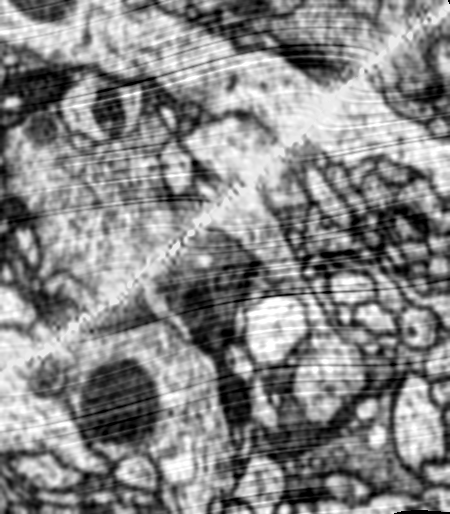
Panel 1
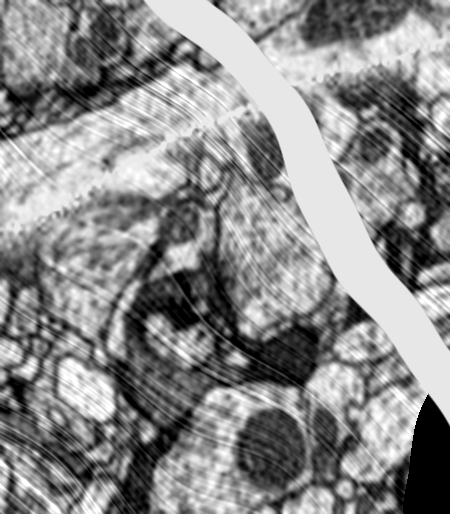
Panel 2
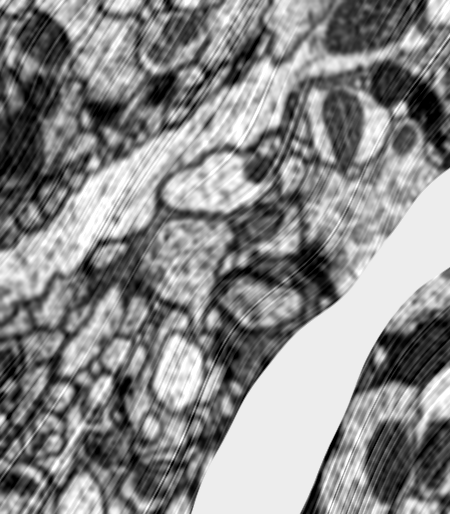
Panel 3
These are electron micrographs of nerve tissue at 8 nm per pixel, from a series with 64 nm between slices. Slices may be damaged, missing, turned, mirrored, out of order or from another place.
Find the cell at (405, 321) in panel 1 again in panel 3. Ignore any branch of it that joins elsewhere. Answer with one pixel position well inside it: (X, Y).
(59, 396)

